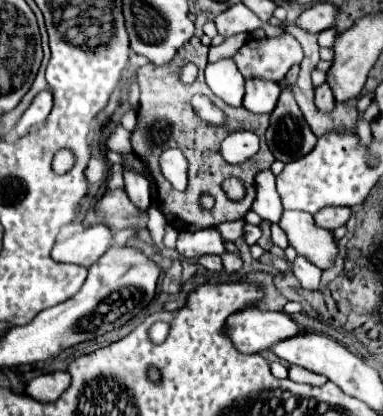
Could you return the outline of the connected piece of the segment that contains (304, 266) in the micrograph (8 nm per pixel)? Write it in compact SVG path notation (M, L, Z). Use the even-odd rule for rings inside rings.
M296 256L291 270L293 270L295 278L299 280L299 284L301 284L305 290L317 290L317 288L319 288L321 270L315 268L311 262L307 262L306 258L301 260L301 256Z

